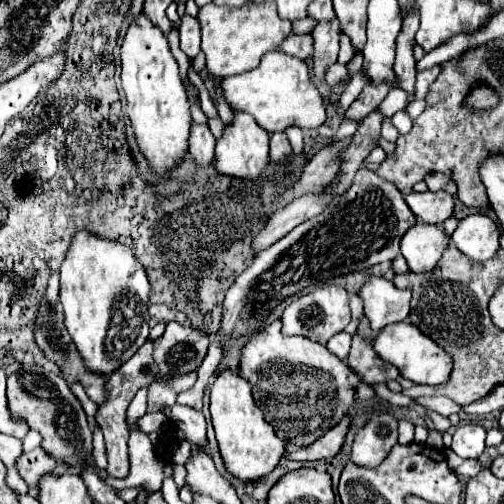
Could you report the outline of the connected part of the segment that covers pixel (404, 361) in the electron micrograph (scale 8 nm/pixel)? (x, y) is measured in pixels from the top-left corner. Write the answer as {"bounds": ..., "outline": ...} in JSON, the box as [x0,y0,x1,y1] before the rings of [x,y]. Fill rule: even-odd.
{"bounds":[373,322,453,384],"outline":[[[407,322],[385,326],[375,336],[373,350],[379,354],[379,358],[393,364],[403,378],[407,380],[413,378],[411,382],[415,384],[443,384],[449,378],[451,364],[453,364],[449,354],[445,354],[435,342],[431,342],[431,338],[427,338],[413,324],[407,324]]]}

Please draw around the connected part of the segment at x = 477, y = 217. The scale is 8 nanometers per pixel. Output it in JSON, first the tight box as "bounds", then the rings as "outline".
{"bounds":[451,212,499,262],"outline":[[[475,212],[459,220],[451,238],[465,256],[475,262],[485,262],[499,250],[499,236],[497,224],[487,214]]]}

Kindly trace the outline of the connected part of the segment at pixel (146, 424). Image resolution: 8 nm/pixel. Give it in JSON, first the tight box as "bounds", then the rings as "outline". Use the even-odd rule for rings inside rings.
{"bounds":[139,414,167,432],"outline":[[[145,414],[143,418],[139,418],[139,426],[141,426],[141,430],[143,432],[155,432],[155,430],[161,430],[163,426],[167,424],[167,418],[165,418],[165,414]]]}

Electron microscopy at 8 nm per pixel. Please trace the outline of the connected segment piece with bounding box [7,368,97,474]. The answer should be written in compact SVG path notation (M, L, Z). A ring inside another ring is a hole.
M17 368L7 378L7 398L9 410L15 420L25 420L31 430L37 430L43 436L41 448L61 464L67 464L73 472L81 474L83 468L97 468L93 460L93 430L87 424L87 416L81 408L81 402L71 392L67 380L49 370L25 370ZM29 396L29 400L21 400Z

